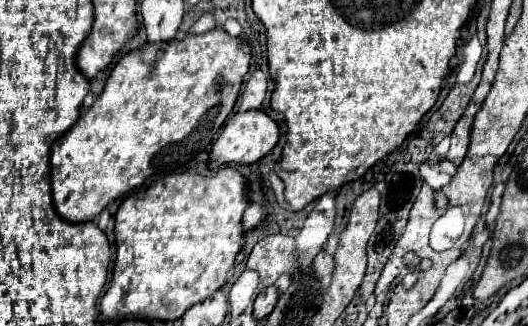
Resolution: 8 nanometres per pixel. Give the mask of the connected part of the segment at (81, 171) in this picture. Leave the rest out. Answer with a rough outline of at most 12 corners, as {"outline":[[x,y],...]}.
{"outline":[[221,28],[145,44],[51,146],[91,222],[185,172],[249,72]]}

